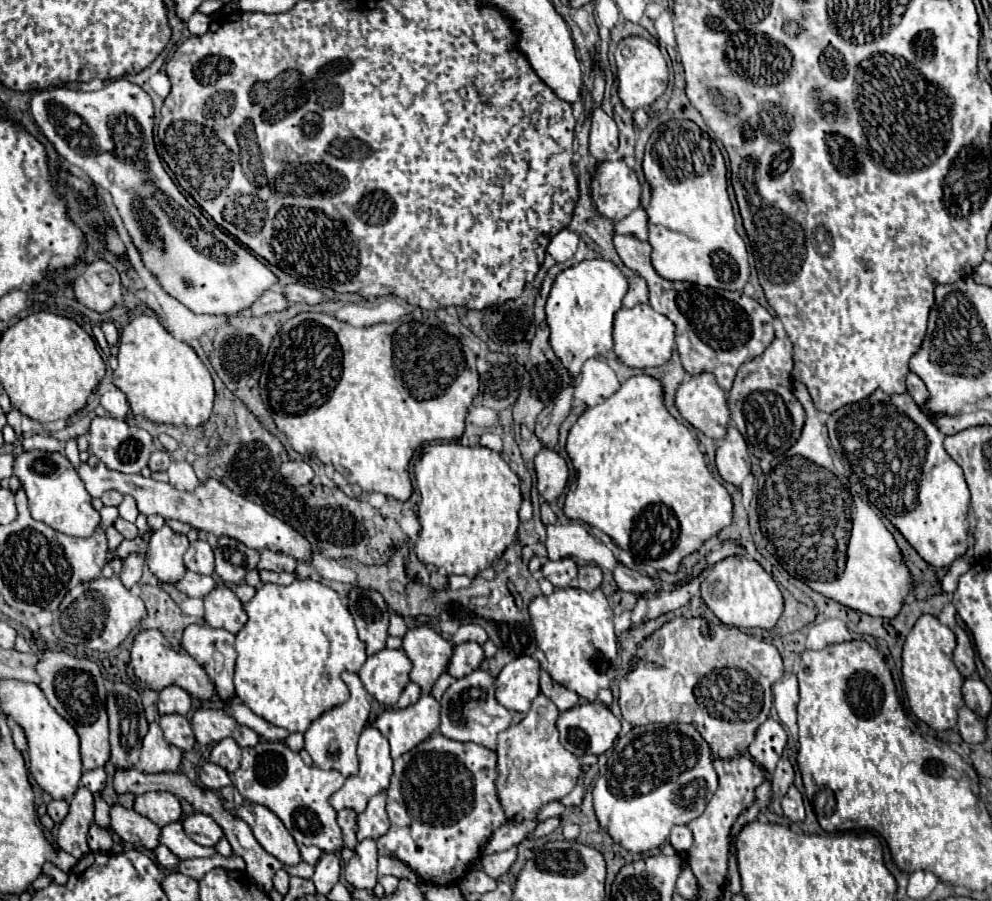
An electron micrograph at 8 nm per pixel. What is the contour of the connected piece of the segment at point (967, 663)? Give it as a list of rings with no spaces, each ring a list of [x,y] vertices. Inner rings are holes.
[[[956,627],[954,629],[956,633],[956,639],[958,639],[958,645],[954,649],[954,665],[958,667],[960,675],[964,679],[970,679],[976,675],[976,665],[974,665],[974,647],[966,635],[966,631],[962,627]]]

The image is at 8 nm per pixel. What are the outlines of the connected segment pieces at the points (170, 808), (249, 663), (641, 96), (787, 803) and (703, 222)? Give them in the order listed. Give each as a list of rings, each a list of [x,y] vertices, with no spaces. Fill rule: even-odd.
[[[142,793],[134,801],[134,811],[154,821],[158,827],[182,817],[180,801],[172,793]]]
[[[296,579],[288,587],[274,583],[262,585],[244,609],[248,613],[248,623],[236,635],[236,697],[272,725],[304,733],[314,719],[348,699],[348,687],[340,675],[344,671],[360,671],[366,661],[366,643],[358,639],[354,619],[338,593],[318,581]]]
[[[626,37],[620,41],[614,57],[616,57],[616,67],[618,67],[618,77],[620,77],[618,97],[622,99],[626,109],[636,111],[636,109],[650,107],[666,91],[668,67],[656,43],[642,37]]]
[[[792,785],[790,791],[786,793],[786,797],[782,799],[782,811],[784,811],[784,815],[786,815],[790,821],[794,821],[794,823],[804,821],[802,795],[800,795],[800,791],[798,791],[794,785]]]
[[[672,119],[650,135],[642,167],[648,183],[652,185],[652,201],[646,213],[650,229],[648,241],[652,245],[652,265],[656,273],[668,281],[690,281],[694,285],[712,289],[742,291],[750,279],[750,263],[746,245],[736,231],[736,219],[726,189],[726,165],[718,145],[708,135],[702,135],[696,123]]]

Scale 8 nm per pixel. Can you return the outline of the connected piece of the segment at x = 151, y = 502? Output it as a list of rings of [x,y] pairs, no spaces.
[[[80,463],[78,475],[82,477],[82,483],[92,497],[102,497],[104,491],[116,489],[122,495],[132,495],[138,503],[138,511],[144,515],[162,515],[164,519],[178,519],[198,531],[214,533],[216,537],[226,535],[226,537],[242,541],[246,547],[258,549],[258,551],[262,551],[262,549],[280,551],[280,553],[292,555],[296,561],[304,561],[310,557],[310,553],[314,553],[312,545],[302,535],[298,535],[288,523],[270,515],[264,507],[256,505],[254,501],[248,501],[246,497],[232,493],[218,479],[206,479],[206,481],[198,483],[194,491],[180,491],[180,489],[172,487],[170,483],[160,483],[154,479],[146,479],[142,475],[118,473],[118,471],[108,469],[102,463],[98,463],[96,467],[90,467],[88,463]]]

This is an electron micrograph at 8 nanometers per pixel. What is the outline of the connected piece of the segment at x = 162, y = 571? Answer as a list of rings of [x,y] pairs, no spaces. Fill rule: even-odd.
[[[164,525],[158,531],[152,531],[148,543],[148,555],[146,555],[148,569],[162,583],[176,583],[178,579],[182,579],[186,571],[182,561],[186,549],[188,549],[186,535],[172,531],[168,525]]]

